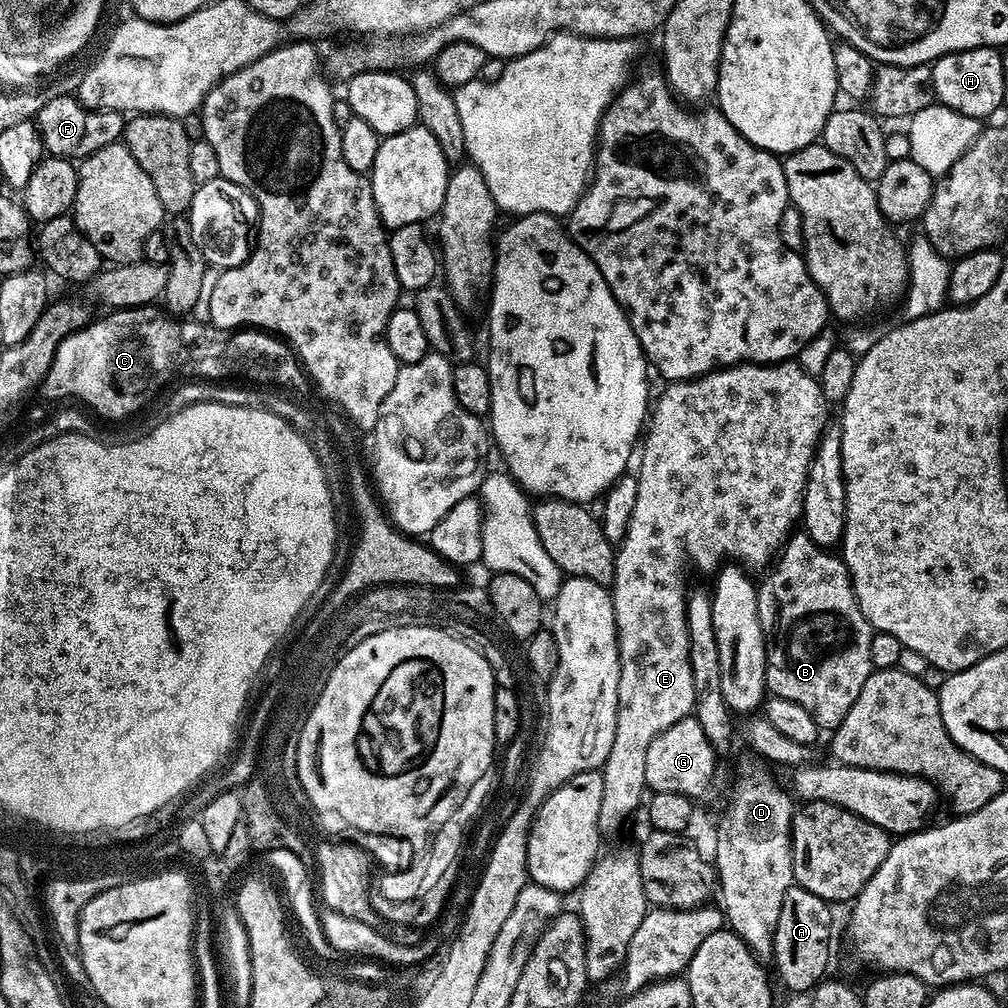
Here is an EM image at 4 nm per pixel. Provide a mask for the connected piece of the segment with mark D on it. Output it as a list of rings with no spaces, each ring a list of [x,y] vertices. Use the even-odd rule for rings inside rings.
[[[752,768],[736,780],[732,788],[732,797],[728,800],[728,809],[720,816],[720,825],[716,828],[716,856],[714,867],[718,881],[719,907],[724,913],[727,927],[746,942],[748,948],[759,956],[761,961],[772,960],[774,930],[778,930],[778,914],[782,914],[782,902],[792,887],[792,814],[793,797],[767,772],[769,769]]]

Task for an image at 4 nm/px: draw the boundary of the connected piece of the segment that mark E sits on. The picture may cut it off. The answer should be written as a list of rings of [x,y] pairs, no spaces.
[[[799,362],[733,364],[730,368],[718,368],[715,372],[708,372],[705,376],[697,376],[694,380],[677,380],[669,383],[667,387],[668,389],[657,400],[655,397],[654,407],[651,409],[650,419],[647,421],[646,431],[642,436],[642,447],[638,452],[640,472],[635,473],[638,482],[638,502],[634,502],[634,514],[630,518],[630,526],[626,530],[624,539],[616,548],[616,569],[610,585],[614,618],[616,619],[618,654],[620,655],[620,677],[618,678],[618,714],[614,730],[614,746],[610,746],[610,754],[602,769],[604,797],[598,814],[598,822],[600,831],[604,834],[618,831],[627,822],[628,815],[639,804],[641,807],[648,788],[646,750],[650,746],[650,742],[654,742],[654,738],[658,738],[658,734],[662,734],[667,728],[674,726],[674,722],[685,720],[688,716],[693,715],[696,706],[694,677],[690,674],[690,642],[686,626],[686,606],[690,592],[689,589],[684,589],[684,563],[687,562],[689,556],[702,571],[709,572],[709,574],[715,573],[729,558],[749,569],[760,567],[763,569],[765,566],[771,565],[774,557],[784,547],[785,540],[793,531],[792,523],[795,520],[797,523],[801,519],[804,511],[804,487],[808,477],[808,467],[816,453],[820,435],[830,424],[830,420],[828,420],[830,405],[822,394],[819,379],[811,376],[806,370],[802,370]]]

